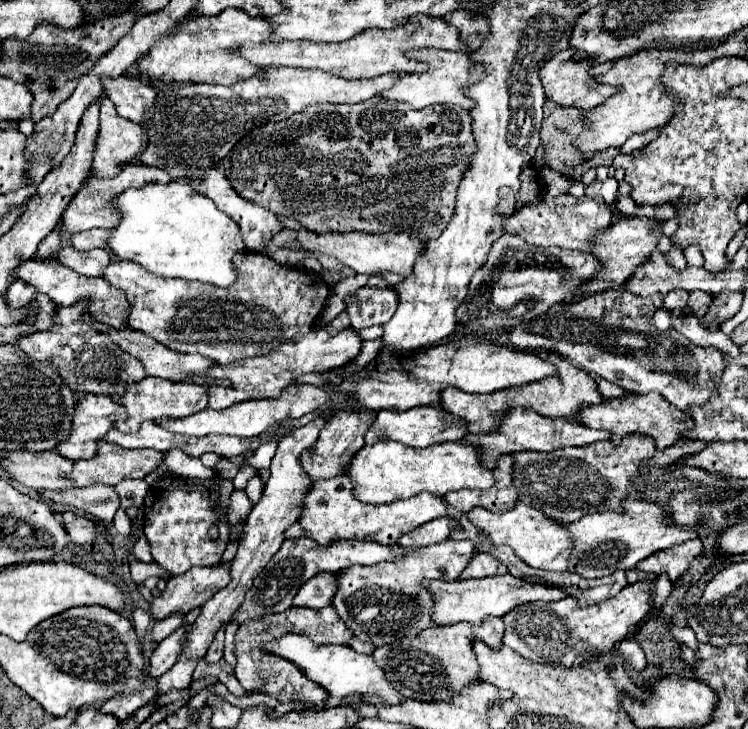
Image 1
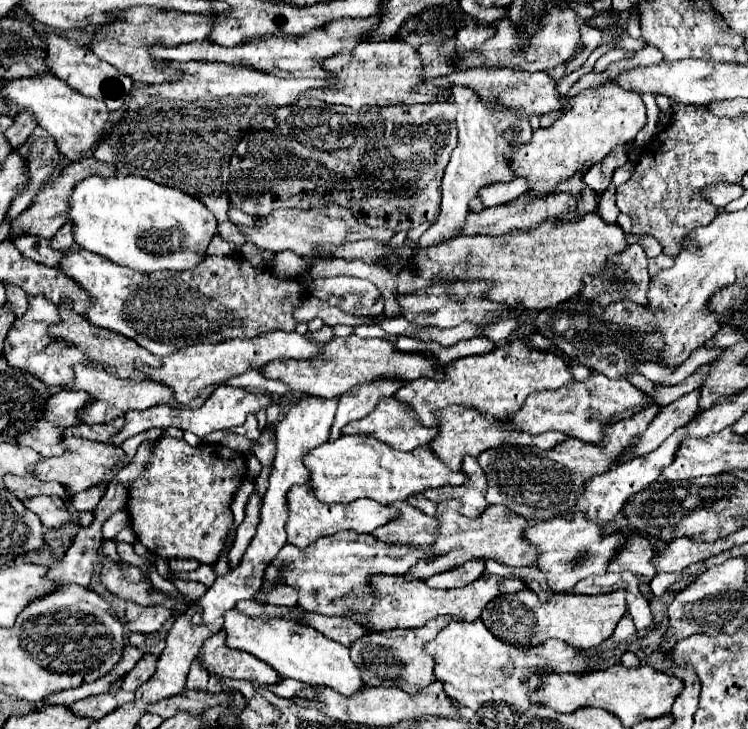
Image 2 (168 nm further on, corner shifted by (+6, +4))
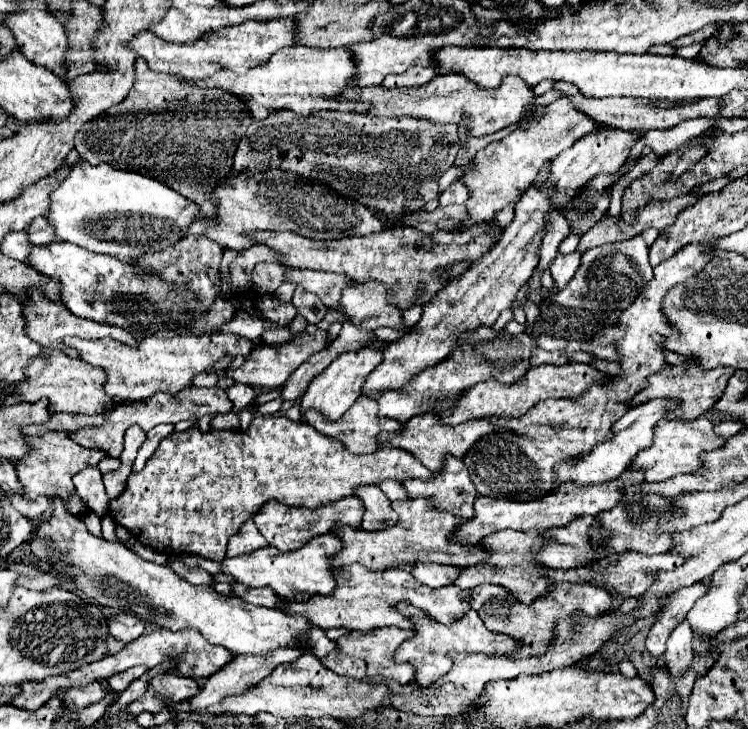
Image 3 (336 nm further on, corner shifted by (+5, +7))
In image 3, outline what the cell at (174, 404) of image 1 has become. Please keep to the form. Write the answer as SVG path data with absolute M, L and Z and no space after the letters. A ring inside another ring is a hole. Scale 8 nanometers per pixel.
M46 349L40 357L30 361L26 369L26 379L18 385L8 383L4 389L6 393L18 395L26 403L34 403L40 399L48 399L50 413L78 413L78 415L96 415L106 413L116 405L116 397L110 397L104 391L106 373L98 367L92 367L90 363L82 359L72 359L64 351L58 349Z

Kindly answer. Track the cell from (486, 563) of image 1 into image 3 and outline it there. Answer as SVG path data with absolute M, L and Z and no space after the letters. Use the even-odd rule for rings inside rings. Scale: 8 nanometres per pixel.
M414 565L412 573L430 589L438 589L454 583L454 577L458 577L460 569L454 569L452 565Z

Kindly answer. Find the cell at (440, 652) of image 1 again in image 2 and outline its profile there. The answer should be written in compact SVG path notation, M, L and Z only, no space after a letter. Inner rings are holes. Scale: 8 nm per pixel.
M431 620L421 628L403 628L387 632L369 632L351 644L351 658L361 670L361 680L367 686L401 688L403 692L417 692L433 682L433 658L423 652L423 644L433 640L441 628L451 620Z

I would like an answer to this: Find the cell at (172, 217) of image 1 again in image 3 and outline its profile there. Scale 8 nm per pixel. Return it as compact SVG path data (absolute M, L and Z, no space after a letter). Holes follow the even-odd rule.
M80 159L50 195L48 219L62 241L134 263L146 253L178 243L184 231L198 219L198 213L200 205L174 193L160 181L140 173L118 171L110 165L90 165Z

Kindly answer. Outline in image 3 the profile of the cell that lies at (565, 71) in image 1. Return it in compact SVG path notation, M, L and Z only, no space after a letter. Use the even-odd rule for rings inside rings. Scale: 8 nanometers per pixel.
M446 73L446 75L436 75L430 83L422 87L406 87L406 89L386 89L382 85L374 87L348 87L342 93L344 99L360 99L360 101L370 101L374 107L370 109L372 115L380 117L400 117L400 115L412 115L412 117L422 117L430 121L438 121L440 125L454 123L468 115L470 117L470 135L482 137L494 131L500 131L504 127L510 127L518 123L528 107L536 103L534 89L526 85L520 77L504 77L502 85L496 89L478 89L474 81L468 77L462 77L462 73Z

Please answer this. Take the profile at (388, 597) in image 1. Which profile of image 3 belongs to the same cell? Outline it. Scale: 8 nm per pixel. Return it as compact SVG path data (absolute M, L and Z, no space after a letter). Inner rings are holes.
M324 533L314 539L310 539L302 549L296 551L278 551L272 545L266 545L254 553L238 555L238 557L226 557L222 561L222 571L230 573L238 583L250 585L250 587L264 587L270 585L280 597L294 599L294 601L306 601L314 595L330 595L336 589L336 569L328 563L334 553L342 551L342 539L334 533Z

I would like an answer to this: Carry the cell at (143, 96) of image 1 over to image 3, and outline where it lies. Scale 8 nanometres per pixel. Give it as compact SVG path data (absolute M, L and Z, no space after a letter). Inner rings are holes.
M22 1L6 19L6 25L10 29L14 29L14 37L18 41L20 51L26 55L28 61L42 65L46 69L50 69L58 79L66 81L66 49L68 49L68 41L66 41L66 29L62 25L62 21L48 9L46 3L42 1Z

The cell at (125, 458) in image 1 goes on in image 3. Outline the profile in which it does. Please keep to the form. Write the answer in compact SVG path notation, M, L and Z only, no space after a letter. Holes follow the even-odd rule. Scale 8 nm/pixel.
M50 431L42 437L26 437L26 441L32 445L32 451L16 461L16 473L20 483L24 485L24 497L36 499L38 495L46 497L58 497L68 507L68 499L74 491L72 477L86 467L96 467L104 457L108 457L102 449L86 449L72 441L72 437L64 431Z

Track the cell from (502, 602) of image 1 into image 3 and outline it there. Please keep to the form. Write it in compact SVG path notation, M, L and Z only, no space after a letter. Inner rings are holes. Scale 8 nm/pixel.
M350 565L336 571L336 589L330 597L312 597L304 603L296 601L282 601L282 605L276 605L282 611L298 613L306 617L312 625L318 625L320 629L334 629L334 627L346 627L348 631L360 631L368 633L378 627L400 627L400 629L412 629L412 621L408 621L406 615L402 615L396 605L398 603L410 603L416 609L426 611L426 615L440 623L454 623L458 617L466 615L470 611L470 589L458 589L456 585L446 585L440 589L428 589L420 581L414 579L414 575L406 569L390 569L386 573L370 573L364 565Z

